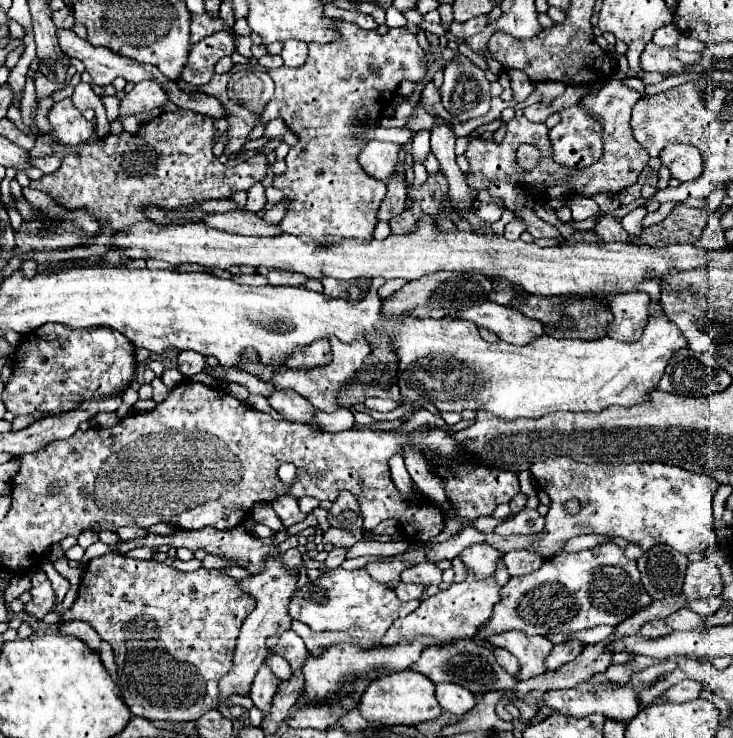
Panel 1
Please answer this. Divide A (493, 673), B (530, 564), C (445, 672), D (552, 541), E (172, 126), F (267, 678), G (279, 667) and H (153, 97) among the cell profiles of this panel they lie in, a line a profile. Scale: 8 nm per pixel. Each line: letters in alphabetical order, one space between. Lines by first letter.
A C
B
D
E
F
G
H

